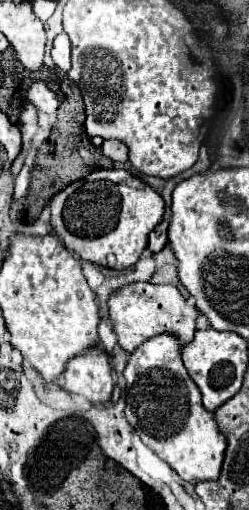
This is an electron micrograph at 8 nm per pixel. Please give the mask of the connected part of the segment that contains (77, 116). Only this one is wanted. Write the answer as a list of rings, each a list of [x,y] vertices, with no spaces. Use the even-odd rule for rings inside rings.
[[[63,80],[61,90],[65,94],[63,102],[59,104],[57,110],[57,122],[51,130],[51,136],[47,138],[47,142],[41,144],[41,148],[37,150],[37,158],[33,164],[33,174],[31,174],[31,184],[29,184],[29,192],[25,198],[25,210],[21,214],[23,222],[31,224],[37,220],[37,216],[41,214],[41,210],[49,204],[49,200],[63,190],[65,186],[69,186],[71,182],[85,178],[89,172],[97,170],[97,168],[113,168],[113,160],[107,158],[101,148],[95,148],[91,144],[91,138],[85,134],[85,104],[83,98],[79,96],[77,86],[71,80]]]

